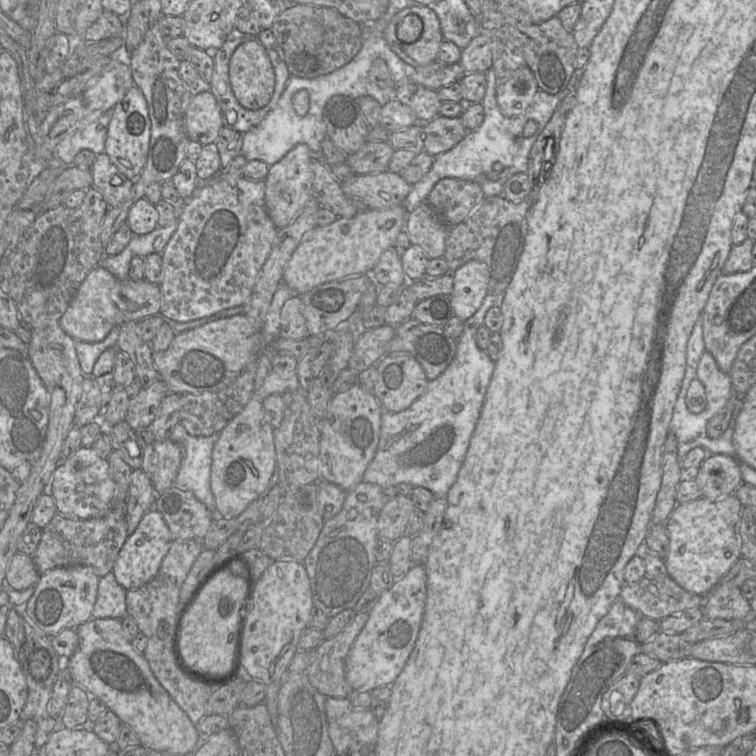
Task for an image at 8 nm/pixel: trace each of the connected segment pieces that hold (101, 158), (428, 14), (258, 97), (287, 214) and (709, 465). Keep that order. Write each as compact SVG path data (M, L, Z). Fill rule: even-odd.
M105 152L95 156L90 170L92 186L102 194L109 208L119 207L132 199L134 181L122 174Z
M415 5L399 11L383 30L383 37L411 70L438 61L437 54L444 40L438 16L431 6L425 5ZM408 15L417 15L423 22L422 35L414 43L404 43L397 36L399 24Z
M258 38L245 41L235 49L229 64L229 80L236 100L245 109L259 110L270 102L275 74Z
M298 144L282 159L269 166L268 174L265 178L265 206L270 219L277 229L289 225L304 209L307 202L312 197L312 184L314 180L314 173L312 171L313 156L318 155L312 154L307 145Z
M708 454L696 469L694 480L702 491L702 497L717 500L732 494L743 483L738 461L725 454Z

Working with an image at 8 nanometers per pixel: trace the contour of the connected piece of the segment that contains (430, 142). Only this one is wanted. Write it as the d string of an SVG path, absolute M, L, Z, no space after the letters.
M436 116L423 124L423 151L435 156L447 152L467 134L460 117Z

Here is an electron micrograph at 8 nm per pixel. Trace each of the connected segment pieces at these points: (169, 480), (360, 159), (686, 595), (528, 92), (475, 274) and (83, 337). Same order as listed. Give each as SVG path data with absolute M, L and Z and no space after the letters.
M169 438L155 441L153 447L157 455L157 470L151 482L156 494L160 494L174 485L182 460L182 448Z
M367 141L357 152L347 155L346 163L354 174L372 174L388 170L394 149L388 142Z
M669 575L663 578L644 576L635 583L625 584L620 600L641 617L661 621L688 609L702 608L704 596L683 589Z
M527 66L515 70L509 78L496 87L496 99L500 111L507 117L526 112L539 90L533 72Z
M471 260L452 274L452 308L456 317L466 321L476 313L488 294L489 271L485 263Z
M101 265L93 268L81 283L67 310L59 320L62 330L74 340L100 342L113 327L126 322L139 322L150 316L158 315L161 308L159 285L146 279L133 281L129 278L117 279Z

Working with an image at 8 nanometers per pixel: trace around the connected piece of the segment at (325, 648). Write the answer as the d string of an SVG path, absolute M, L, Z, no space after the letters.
M359 612L340 633L324 639L316 648L316 658L307 668L310 683L325 697L347 698L352 691L345 677L346 657L369 617Z

